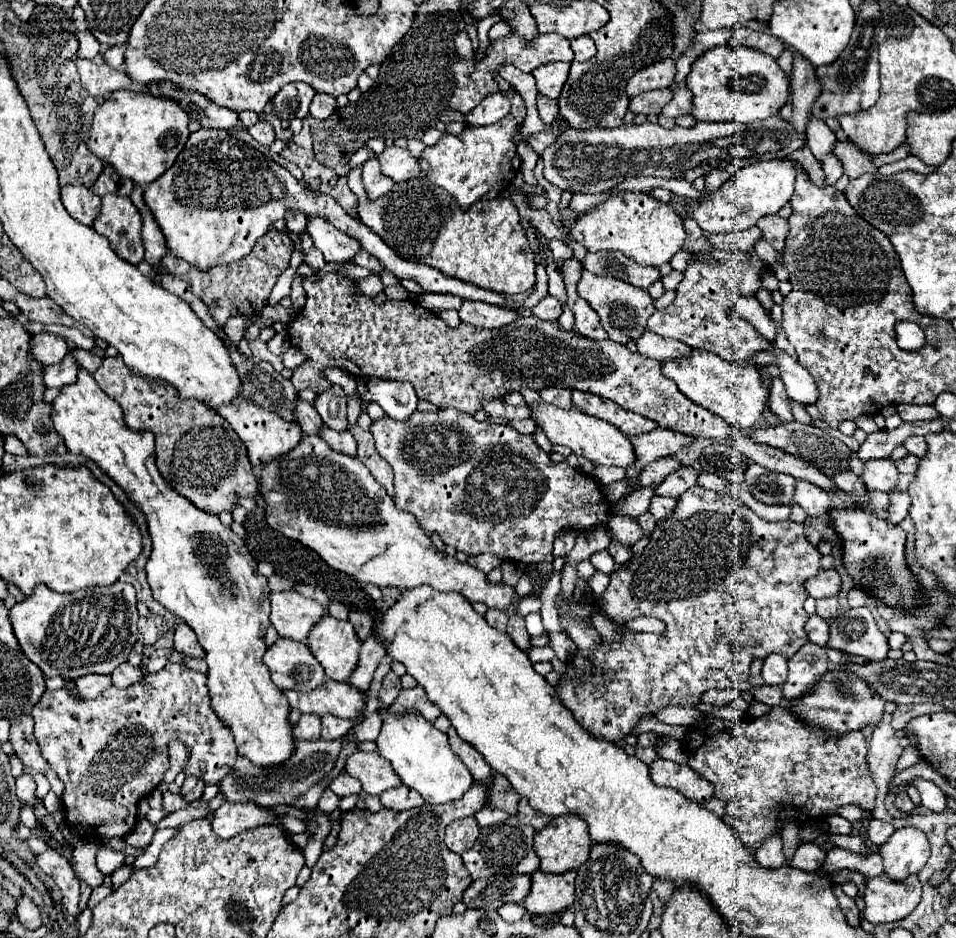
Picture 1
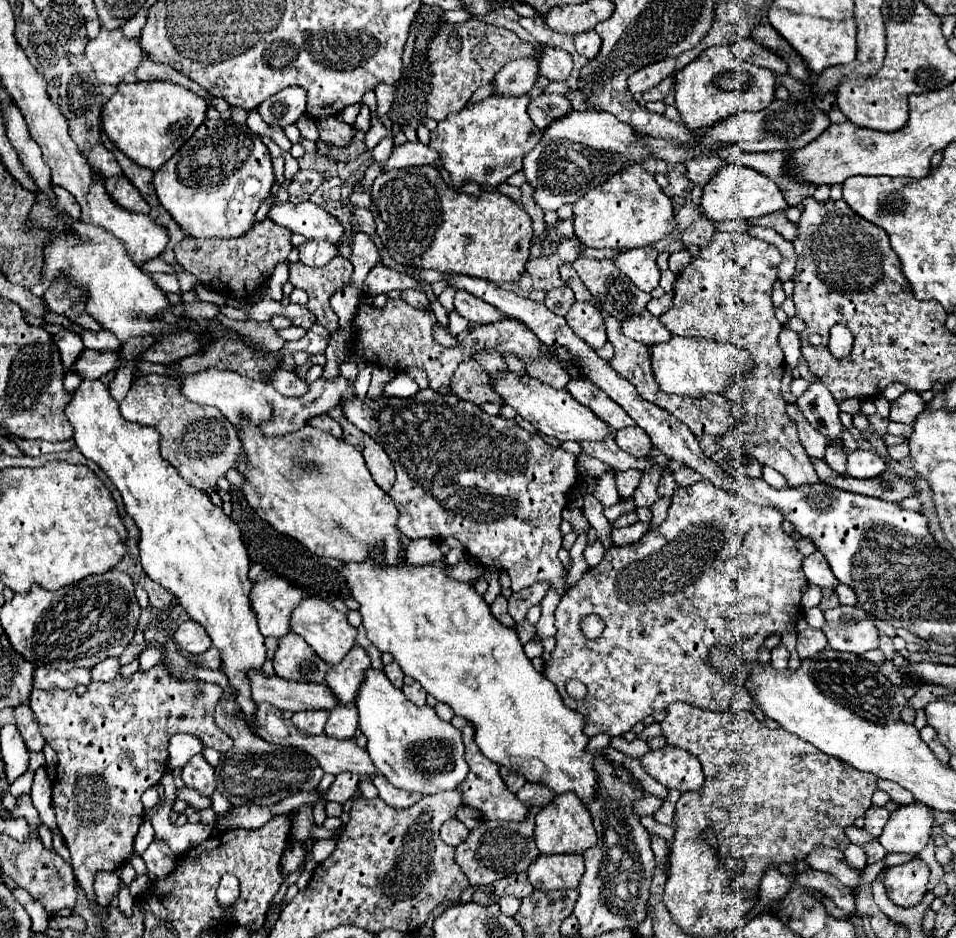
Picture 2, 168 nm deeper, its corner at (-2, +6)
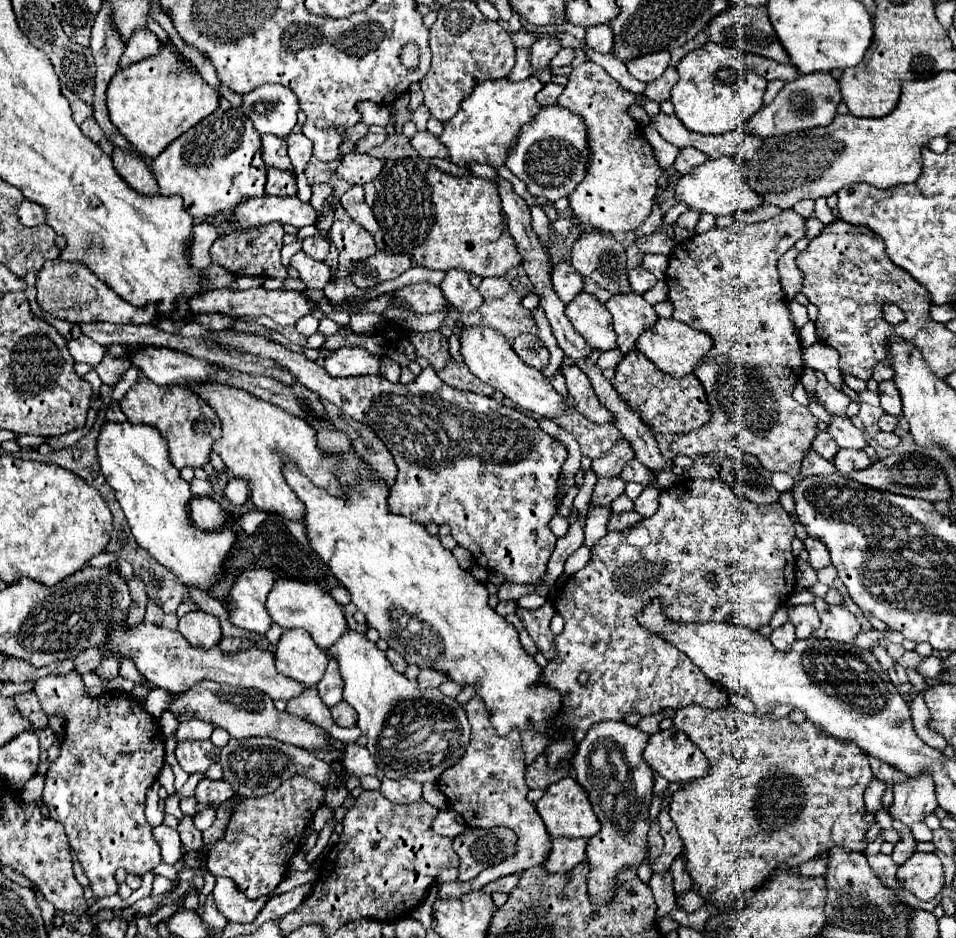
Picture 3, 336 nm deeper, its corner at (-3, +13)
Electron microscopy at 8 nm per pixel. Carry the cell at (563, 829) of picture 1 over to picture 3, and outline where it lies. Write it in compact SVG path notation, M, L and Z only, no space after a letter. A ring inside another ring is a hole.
M567 776L555 784L551 784L545 794L541 796L541 800L535 804L543 824L547 826L547 832L557 838L557 836L569 836L569 838L591 838L599 832L601 824L591 808L591 802L587 798L587 792L583 788L579 788L577 780Z

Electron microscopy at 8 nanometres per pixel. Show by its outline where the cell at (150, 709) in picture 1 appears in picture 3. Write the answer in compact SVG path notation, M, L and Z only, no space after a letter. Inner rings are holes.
M69 672L67 676L45 676L35 682L35 692L47 714L61 714L67 718L67 730L61 744L59 758L49 766L43 790L43 802L47 804L51 818L65 826L71 848L75 850L95 894L95 900L117 892L115 870L125 868L127 872L143 876L145 872L161 864L161 850L153 838L153 828L145 818L145 798L149 786L157 780L159 770L165 762L163 732L155 718L145 708L125 694L105 694L101 698L83 696L85 686L79 674Z

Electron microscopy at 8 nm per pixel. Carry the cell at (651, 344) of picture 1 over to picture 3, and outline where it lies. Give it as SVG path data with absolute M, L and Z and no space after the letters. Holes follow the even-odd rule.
M615 294L607 300L607 310L613 316L613 326L617 332L617 344L623 354L633 350L635 340L641 332L657 322L657 314L651 304L639 294Z

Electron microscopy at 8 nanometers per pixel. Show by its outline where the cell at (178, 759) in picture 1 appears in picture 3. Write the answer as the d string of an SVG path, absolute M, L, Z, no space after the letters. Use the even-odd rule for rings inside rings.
M191 719L181 722L175 733L176 742L185 740L207 740L213 726L202 720Z

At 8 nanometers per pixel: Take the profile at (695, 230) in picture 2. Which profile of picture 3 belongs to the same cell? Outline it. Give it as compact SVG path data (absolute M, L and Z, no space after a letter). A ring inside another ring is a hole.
M687 210L687 212L683 212L683 214L677 218L677 224L679 224L681 228L685 228L685 230L695 230L697 220L699 220L699 214L697 214L695 210Z

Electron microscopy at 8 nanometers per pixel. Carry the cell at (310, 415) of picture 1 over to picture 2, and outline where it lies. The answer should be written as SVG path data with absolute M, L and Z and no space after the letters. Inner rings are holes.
M280 369L274 373L272 385L274 385L274 389L278 389L286 397L300 397L308 389L304 379L300 379L296 373L290 373L286 369Z

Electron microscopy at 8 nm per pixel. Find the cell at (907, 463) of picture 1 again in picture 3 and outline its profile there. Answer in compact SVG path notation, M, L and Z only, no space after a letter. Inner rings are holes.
M877 432L875 434L875 442L883 448L895 448L899 444L899 436L897 434L889 434L889 432Z

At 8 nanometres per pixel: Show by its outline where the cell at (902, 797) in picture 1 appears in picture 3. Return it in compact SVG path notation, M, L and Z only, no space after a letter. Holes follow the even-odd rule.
M873 756L869 758L869 762L871 762L871 770L873 770L875 778L881 778L881 780L885 780L885 782L901 782L901 780L907 778L907 776L903 776L903 772L899 772L897 768L891 768L891 766L883 764L881 760L875 760Z

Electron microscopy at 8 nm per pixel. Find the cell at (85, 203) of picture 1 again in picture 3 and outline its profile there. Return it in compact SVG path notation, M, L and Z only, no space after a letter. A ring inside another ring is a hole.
M23 200L19 204L19 210L17 210L17 216L19 216L19 222L25 224L25 226L39 226L45 222L45 212L39 204L33 204L29 200Z

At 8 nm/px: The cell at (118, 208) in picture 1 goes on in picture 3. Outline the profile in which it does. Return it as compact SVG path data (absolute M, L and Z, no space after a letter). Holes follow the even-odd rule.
M113 148L113 164L117 172L123 176L123 180L133 186L139 194L157 194L159 186L157 180L151 174L149 164L145 162L145 156L127 152L123 148Z

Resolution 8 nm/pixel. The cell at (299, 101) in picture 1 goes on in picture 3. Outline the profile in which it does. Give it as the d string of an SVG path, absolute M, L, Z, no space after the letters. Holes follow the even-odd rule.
M263 84L243 96L241 110L253 120L259 134L287 138L297 124L299 100L285 86Z

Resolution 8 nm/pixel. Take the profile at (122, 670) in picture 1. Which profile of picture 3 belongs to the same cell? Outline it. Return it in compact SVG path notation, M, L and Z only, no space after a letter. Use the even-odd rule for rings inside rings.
M91 648L89 652L81 652L81 654L73 660L73 664L75 664L75 672L79 672L79 674L93 672L93 670L101 664L101 652L95 650L95 648Z

